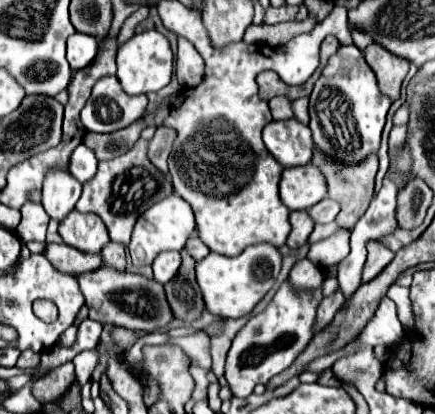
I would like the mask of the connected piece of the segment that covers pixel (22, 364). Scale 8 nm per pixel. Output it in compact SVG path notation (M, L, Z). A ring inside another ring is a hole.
M23 351L19 355L19 361L17 361L17 367L19 369L31 369L31 367L37 367L39 365L39 353L33 353L33 351Z

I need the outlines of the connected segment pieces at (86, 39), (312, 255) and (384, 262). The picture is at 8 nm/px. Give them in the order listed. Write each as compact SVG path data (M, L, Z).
M75 33L67 39L67 59L73 71L85 69L87 65L91 65L91 61L95 59L99 49L99 43L95 37L85 35L85 33Z
M339 231L329 239L313 243L307 257L321 269L341 263L349 255L349 231Z
M369 241L369 243L367 243L367 251L369 251L369 257L367 257L365 267L363 267L361 283L367 283L367 281L371 281L373 277L377 277L377 275L391 263L391 259L395 257L395 253L391 253L387 247L383 247L383 245L377 243L377 241Z

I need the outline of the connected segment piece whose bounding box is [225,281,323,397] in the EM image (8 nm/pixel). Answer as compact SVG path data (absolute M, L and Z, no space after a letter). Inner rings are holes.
M283 281L279 291L275 293L273 301L267 305L265 311L251 317L241 331L235 335L233 345L227 355L225 365L225 379L233 391L235 397L249 397L253 393L253 387L259 383L267 383L271 377L285 371L309 345L315 333L315 319L317 319L317 307L323 299L321 287L319 289L299 289L295 291L289 281ZM265 349L273 349L265 355Z

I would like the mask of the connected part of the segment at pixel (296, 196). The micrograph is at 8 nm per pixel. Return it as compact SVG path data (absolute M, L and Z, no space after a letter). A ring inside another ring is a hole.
M311 163L303 167L287 167L281 175L279 197L291 211L309 209L327 197L325 175Z

